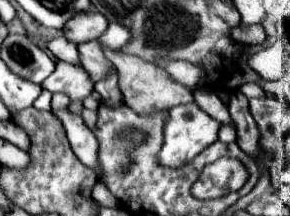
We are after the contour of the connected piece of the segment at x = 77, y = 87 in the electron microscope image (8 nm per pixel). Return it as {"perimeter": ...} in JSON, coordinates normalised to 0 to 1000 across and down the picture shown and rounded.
{"perimeter":[[[197,287],[190,333],[141,389],[155,417],[224,426],[245,444],[245,463],[286,463],[300,435],[321,426],[321,389],[307,361],[307,417],[300,417],[300,333],[286,333],[279,306],[259,296],[217,296]]]}

